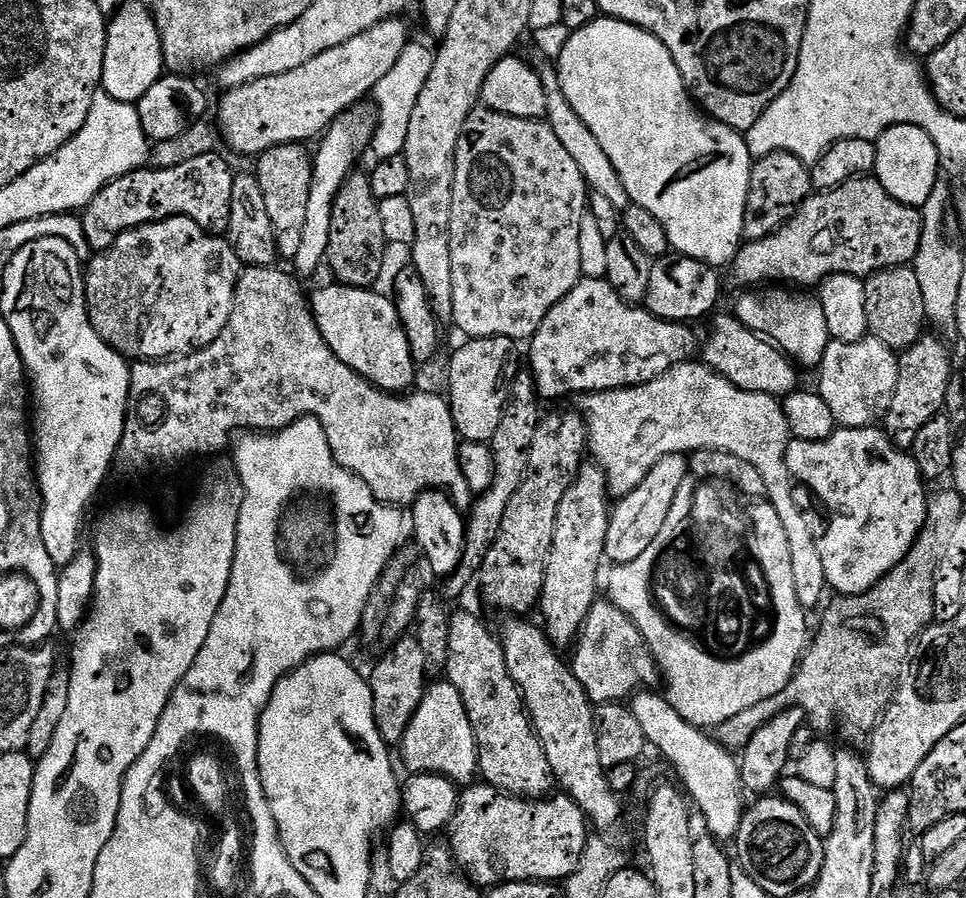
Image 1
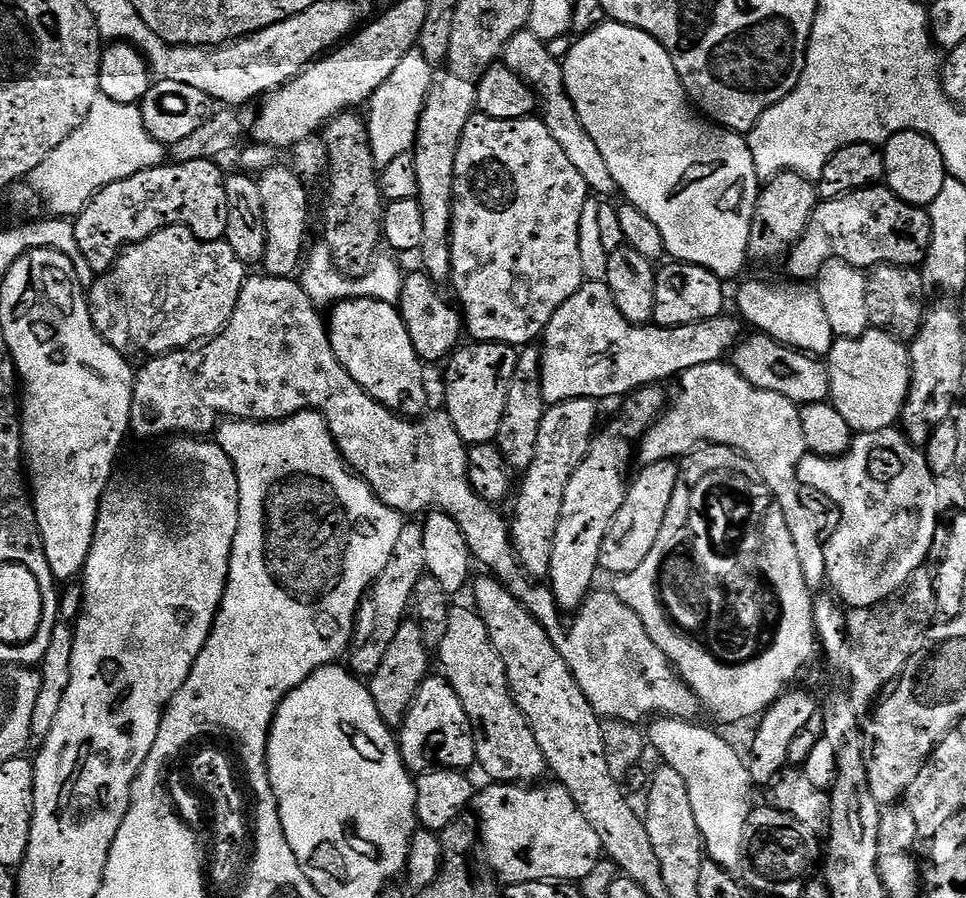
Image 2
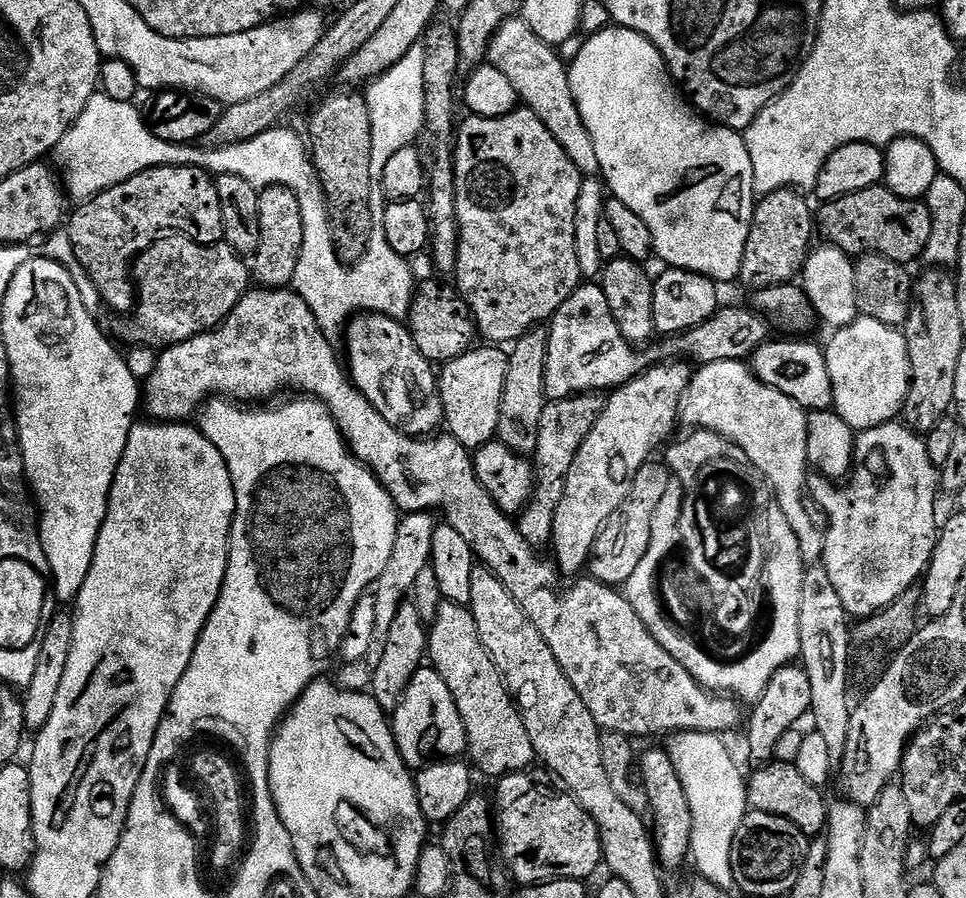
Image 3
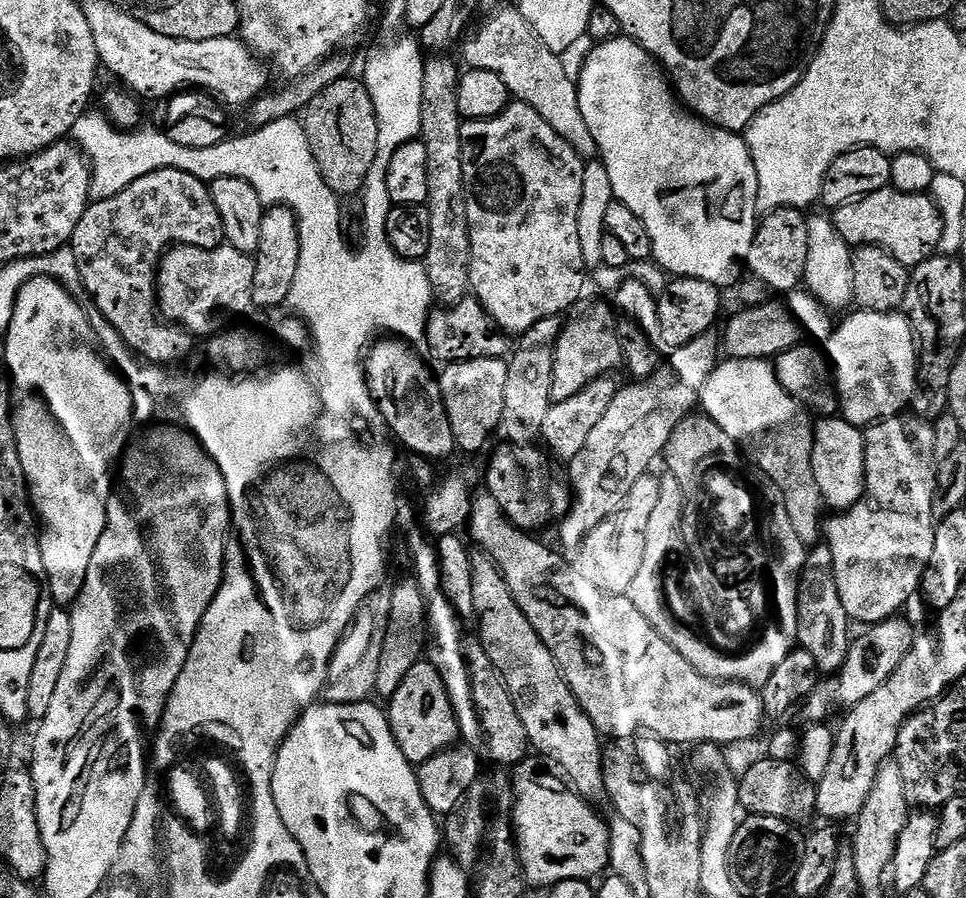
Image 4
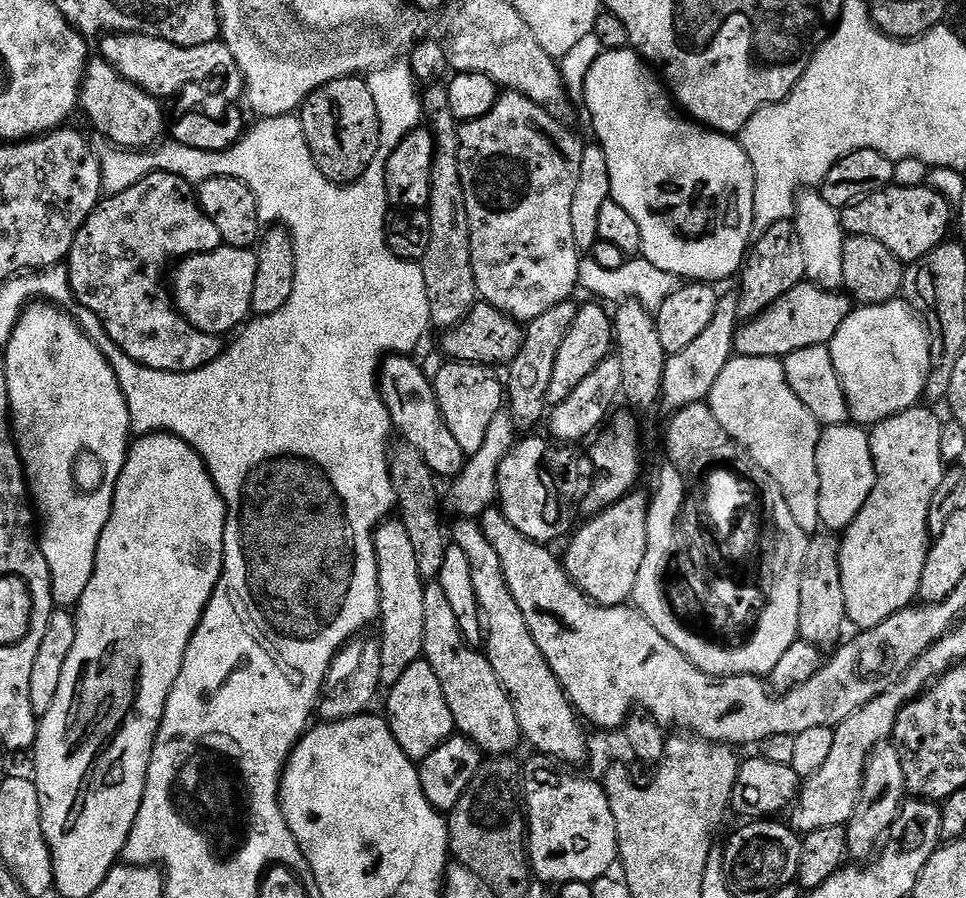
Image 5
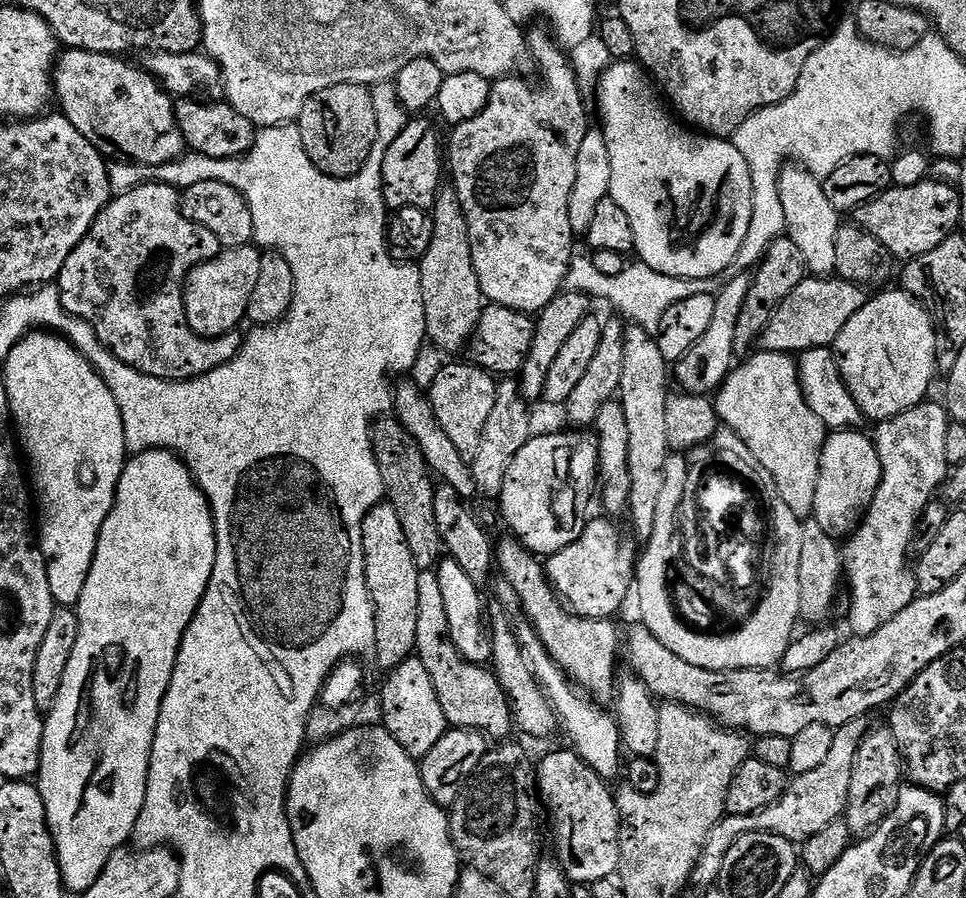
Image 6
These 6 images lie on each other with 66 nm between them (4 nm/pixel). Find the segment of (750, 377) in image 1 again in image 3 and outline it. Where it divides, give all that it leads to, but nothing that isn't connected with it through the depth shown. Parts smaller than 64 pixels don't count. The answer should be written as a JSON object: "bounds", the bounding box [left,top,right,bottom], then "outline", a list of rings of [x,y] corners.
{"bounds":[750,338,832,412],"outline":[[[769,338],[750,358],[752,373],[766,386],[774,386],[786,398],[800,405],[805,410],[823,412],[832,408],[832,387],[830,386],[830,370],[826,370],[824,348],[821,345],[807,344],[804,338],[788,338],[792,340],[776,340]]]}

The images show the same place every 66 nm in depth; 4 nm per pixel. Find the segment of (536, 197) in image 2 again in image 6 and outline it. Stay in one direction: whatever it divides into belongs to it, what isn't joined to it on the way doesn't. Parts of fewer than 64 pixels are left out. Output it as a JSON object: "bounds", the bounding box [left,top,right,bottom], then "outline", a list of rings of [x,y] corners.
{"bounds":[446,28,590,314],"outline":[[[536,28],[527,33],[528,47],[532,53],[535,67],[540,68],[544,77],[540,84],[527,84],[524,78],[505,78],[493,83],[490,102],[486,102],[486,110],[478,114],[470,122],[462,122],[451,129],[452,141],[446,144],[446,160],[450,165],[450,180],[454,185],[458,198],[462,202],[462,210],[466,210],[466,222],[470,226],[470,250],[474,258],[474,274],[478,274],[478,286],[482,286],[485,301],[498,306],[510,306],[510,310],[538,314],[548,303],[561,292],[568,268],[572,264],[574,249],[572,239],[574,233],[570,226],[570,190],[574,190],[574,174],[578,170],[578,150],[582,147],[582,138],[590,130],[588,124],[588,108],[584,105],[585,93],[581,92],[576,80],[575,70],[570,63],[570,56],[565,49],[559,47],[547,31]]]}

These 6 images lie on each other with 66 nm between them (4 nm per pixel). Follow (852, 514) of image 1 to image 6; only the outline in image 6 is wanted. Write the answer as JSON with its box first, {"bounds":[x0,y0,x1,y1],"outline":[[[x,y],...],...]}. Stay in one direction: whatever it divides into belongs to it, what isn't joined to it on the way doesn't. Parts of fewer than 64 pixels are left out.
{"bounds":[842,402,950,636],"outline":[[[925,402],[875,425],[874,443],[882,462],[882,482],[859,528],[847,537],[842,548],[846,592],[852,595],[848,604],[852,636],[874,634],[894,614],[902,614],[918,595],[916,574],[910,560],[908,564],[908,556],[924,511],[933,502],[935,492],[945,487],[950,475],[946,462],[949,423],[950,413],[943,403]]]}

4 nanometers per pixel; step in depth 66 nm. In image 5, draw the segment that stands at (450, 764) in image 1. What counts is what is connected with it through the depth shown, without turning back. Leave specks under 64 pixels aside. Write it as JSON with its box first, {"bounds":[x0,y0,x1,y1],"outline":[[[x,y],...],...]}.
{"bounds":[387,660,456,762],"outline":[[[415,660],[410,670],[406,670],[406,674],[402,674],[402,678],[398,678],[398,682],[391,685],[387,692],[388,728],[394,734],[398,746],[402,746],[413,762],[426,759],[456,732],[450,706],[446,706],[446,694],[442,694],[442,682],[438,682],[438,674],[434,674],[427,660]]]}

